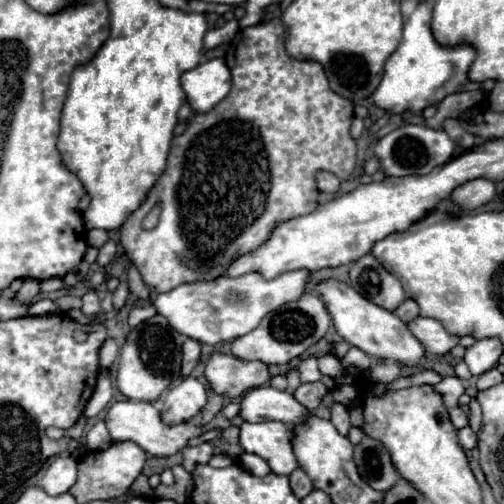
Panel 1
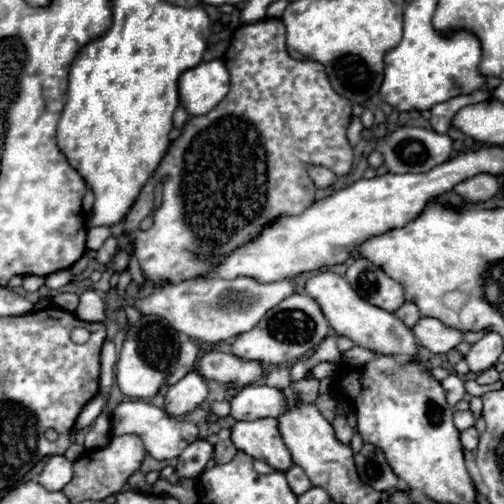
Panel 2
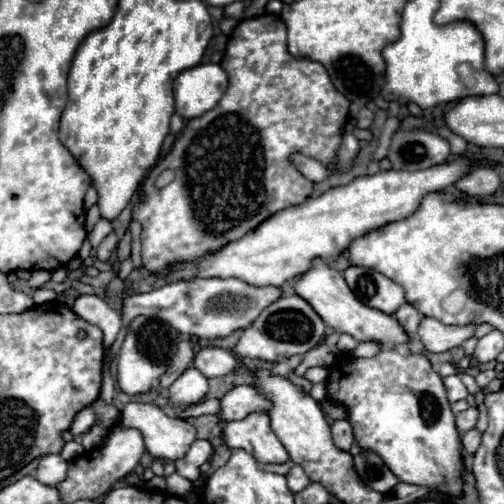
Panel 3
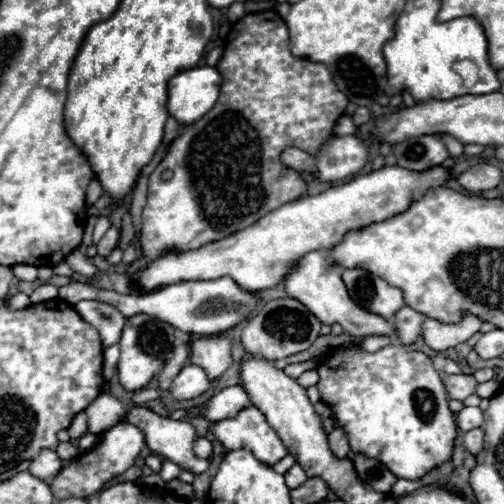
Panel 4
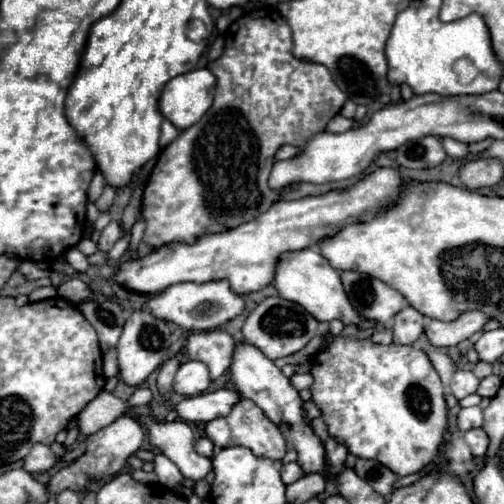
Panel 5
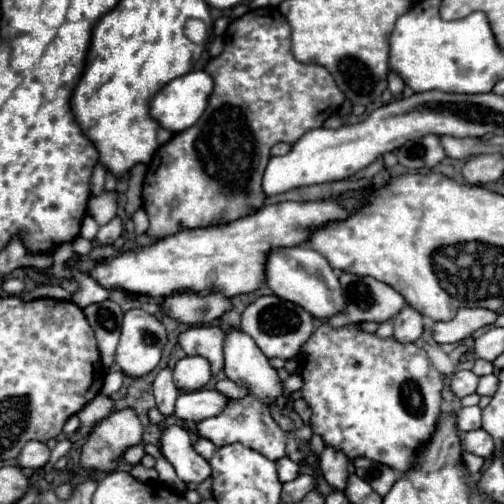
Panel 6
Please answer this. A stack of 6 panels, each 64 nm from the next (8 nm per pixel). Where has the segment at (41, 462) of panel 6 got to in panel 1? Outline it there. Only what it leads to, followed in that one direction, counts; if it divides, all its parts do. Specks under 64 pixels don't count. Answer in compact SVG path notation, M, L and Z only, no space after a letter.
M60 456L52 462L52 466L48 468L40 486L50 496L60 496L60 494L66 494L74 486L76 478L78 478L76 460L72 456Z

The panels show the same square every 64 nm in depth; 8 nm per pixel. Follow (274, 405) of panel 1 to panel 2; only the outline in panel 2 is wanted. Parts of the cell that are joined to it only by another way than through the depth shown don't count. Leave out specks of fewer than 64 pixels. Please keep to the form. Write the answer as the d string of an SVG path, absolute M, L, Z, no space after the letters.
M246 386L232 398L232 416L236 420L258 420L258 418L278 418L292 406L284 392L278 388Z

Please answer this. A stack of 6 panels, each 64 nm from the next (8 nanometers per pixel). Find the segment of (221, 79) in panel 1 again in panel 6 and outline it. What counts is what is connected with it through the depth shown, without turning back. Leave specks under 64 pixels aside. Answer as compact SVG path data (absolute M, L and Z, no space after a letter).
M192 70L168 82L152 100L152 116L168 130L182 132L196 124L208 106L214 80L204 70Z

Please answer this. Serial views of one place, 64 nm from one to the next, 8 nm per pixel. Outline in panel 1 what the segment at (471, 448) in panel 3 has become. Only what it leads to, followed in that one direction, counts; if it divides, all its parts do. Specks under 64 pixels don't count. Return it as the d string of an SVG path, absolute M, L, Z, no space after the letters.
M470 426L458 430L458 444L460 444L464 450L470 450L470 448L476 446L476 434L470 430Z

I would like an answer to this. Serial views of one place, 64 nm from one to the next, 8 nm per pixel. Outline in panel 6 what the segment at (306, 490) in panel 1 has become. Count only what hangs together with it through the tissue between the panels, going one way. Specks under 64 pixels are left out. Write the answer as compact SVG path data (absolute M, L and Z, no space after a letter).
M286 456L280 458L276 464L278 464L278 476L280 476L282 482L290 482L290 480L294 480L300 474L298 472L300 466L296 462L292 462L290 458L286 458Z

